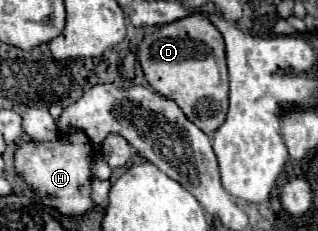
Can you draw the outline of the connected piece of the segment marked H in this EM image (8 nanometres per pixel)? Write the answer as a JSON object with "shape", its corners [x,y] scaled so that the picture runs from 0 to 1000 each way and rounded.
{"shape":[[[226,567],[176,610],[63,619],[50,654],[50,740],[107,818],[113,853],[201,931],[264,931],[296,896],[283,861],[289,775],[289,628],[264,567]]]}

